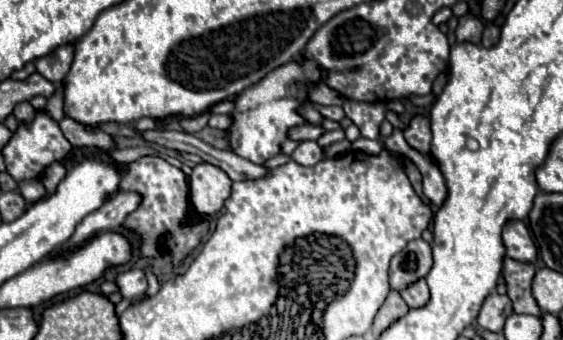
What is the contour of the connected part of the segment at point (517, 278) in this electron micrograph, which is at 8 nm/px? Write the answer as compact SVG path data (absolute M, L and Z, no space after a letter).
M504 258L502 276L506 280L508 296L510 296L512 304L514 304L514 312L518 312L518 314L534 314L534 316L542 314L536 300L532 298L532 292L530 292L534 274L536 274L534 264Z

